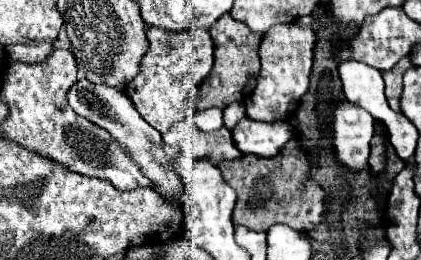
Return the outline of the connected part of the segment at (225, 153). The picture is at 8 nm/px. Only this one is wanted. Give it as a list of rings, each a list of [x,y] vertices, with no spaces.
[[[188,116],[180,122],[176,122],[164,136],[164,146],[172,146],[178,150],[178,156],[185,157],[186,161],[204,158],[210,160],[212,164],[218,166],[222,160],[236,160],[242,158],[244,154],[236,148],[232,132],[228,128],[220,128],[216,132],[202,132],[194,120]]]

